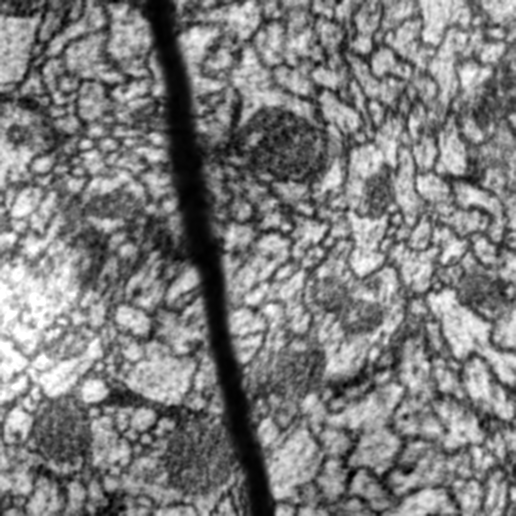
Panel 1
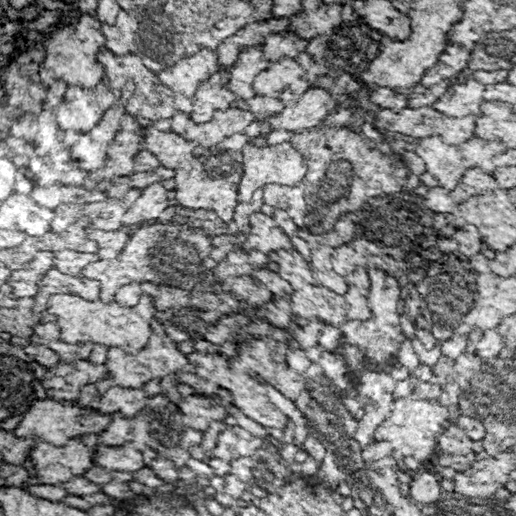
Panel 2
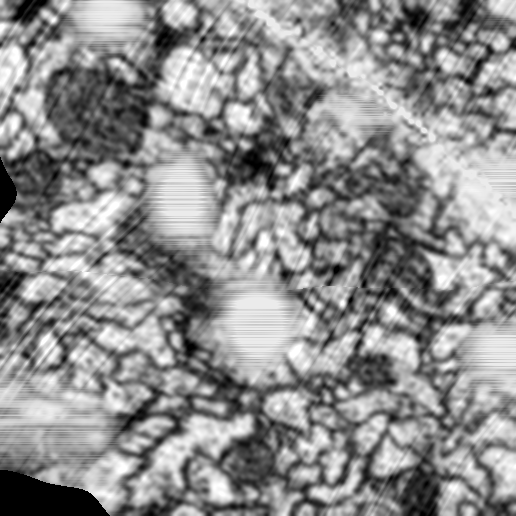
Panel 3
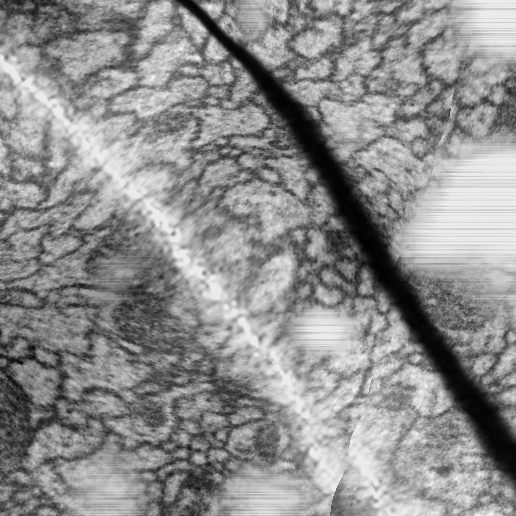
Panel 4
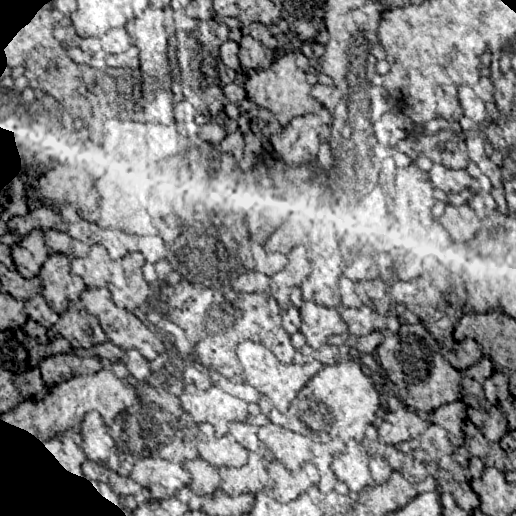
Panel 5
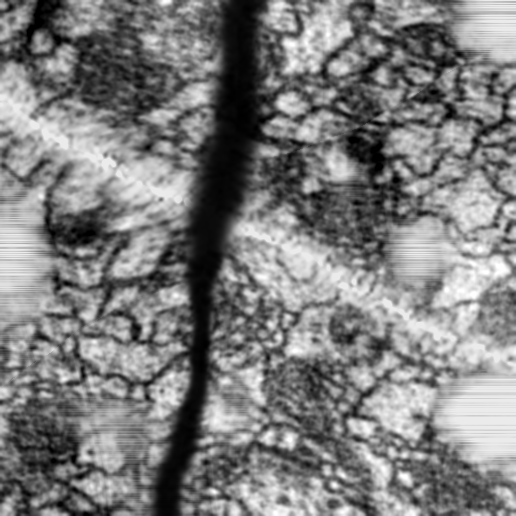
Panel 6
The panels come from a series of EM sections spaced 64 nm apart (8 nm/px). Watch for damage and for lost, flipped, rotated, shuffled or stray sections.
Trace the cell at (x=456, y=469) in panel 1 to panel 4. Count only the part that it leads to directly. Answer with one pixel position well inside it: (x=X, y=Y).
(x=396, y=73)

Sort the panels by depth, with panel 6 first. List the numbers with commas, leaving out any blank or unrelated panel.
6, 5, 2, 3, 1, 4

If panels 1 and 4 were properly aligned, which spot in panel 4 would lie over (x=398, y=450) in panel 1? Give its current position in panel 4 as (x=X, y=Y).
(x=378, y=94)

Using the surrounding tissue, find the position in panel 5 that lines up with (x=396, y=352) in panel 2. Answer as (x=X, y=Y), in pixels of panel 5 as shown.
(x=261, y=171)

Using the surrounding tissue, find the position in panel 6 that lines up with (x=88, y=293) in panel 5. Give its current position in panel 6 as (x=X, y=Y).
(x=445, y=114)

